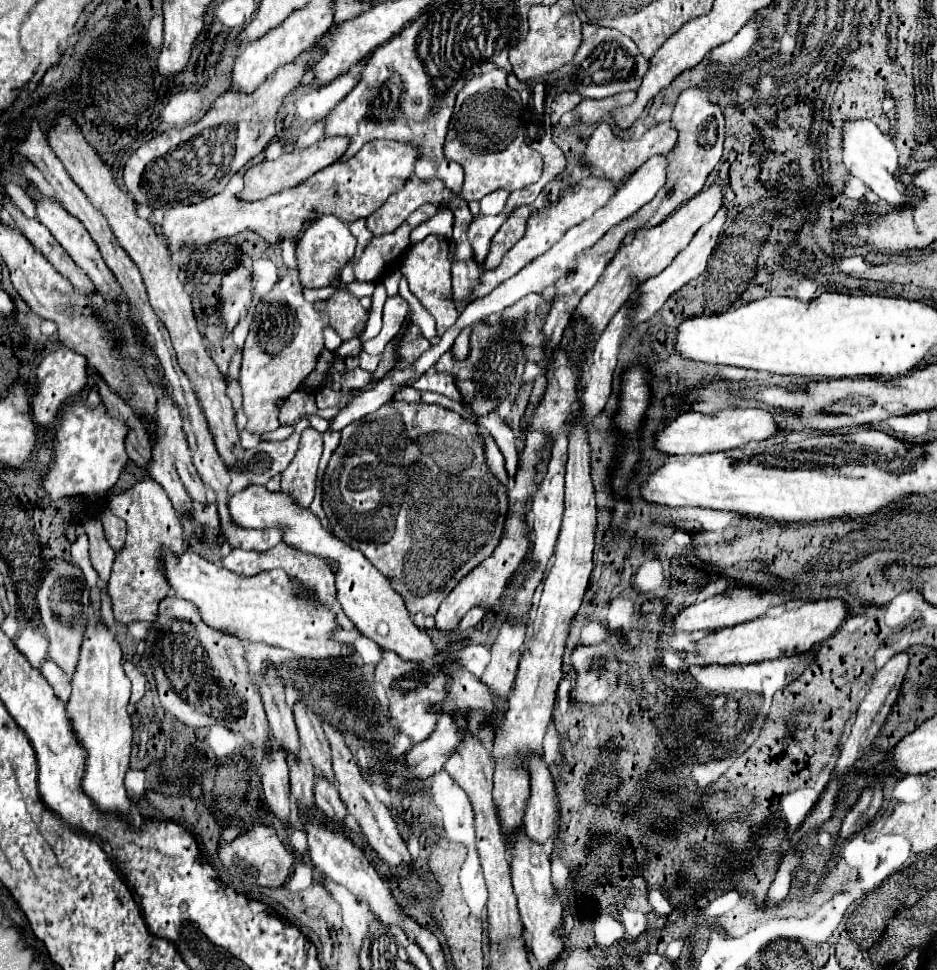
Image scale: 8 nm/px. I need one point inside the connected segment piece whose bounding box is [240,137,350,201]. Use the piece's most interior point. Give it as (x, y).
(290, 169)

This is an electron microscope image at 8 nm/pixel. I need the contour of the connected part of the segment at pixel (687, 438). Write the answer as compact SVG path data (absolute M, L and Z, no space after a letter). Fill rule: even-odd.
M722 409L716 413L680 413L654 435L654 447L666 455L702 455L728 451L750 441L764 441L778 433L774 411L770 409Z

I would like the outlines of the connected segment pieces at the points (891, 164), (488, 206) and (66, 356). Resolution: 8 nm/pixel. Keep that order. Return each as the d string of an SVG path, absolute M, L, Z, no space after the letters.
M850 119L842 123L842 163L852 177L860 179L880 199L894 207L900 207L914 197L910 187L898 181L898 155L892 139L868 119Z
M492 191L484 199L480 199L480 213L482 215L498 215L502 213L508 199L508 191Z
M60 347L56 351L52 351L38 367L36 371L36 395L32 401L32 413L34 413L34 421L38 425L52 425L58 417L60 407L68 401L74 399L82 393L86 381L88 381L88 361L84 355L74 353L72 349Z

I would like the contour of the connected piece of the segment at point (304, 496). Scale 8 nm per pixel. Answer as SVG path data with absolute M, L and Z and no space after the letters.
M306 429L302 433L300 449L294 461L282 473L282 489L288 489L288 493L292 493L296 501L300 501L300 505L310 505L314 499L320 457L322 457L322 435L314 429Z

